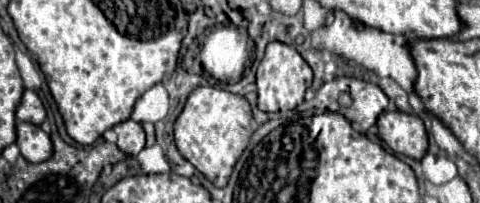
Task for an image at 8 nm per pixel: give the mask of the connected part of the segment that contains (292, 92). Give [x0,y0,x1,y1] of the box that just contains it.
[257,42,313,112]

